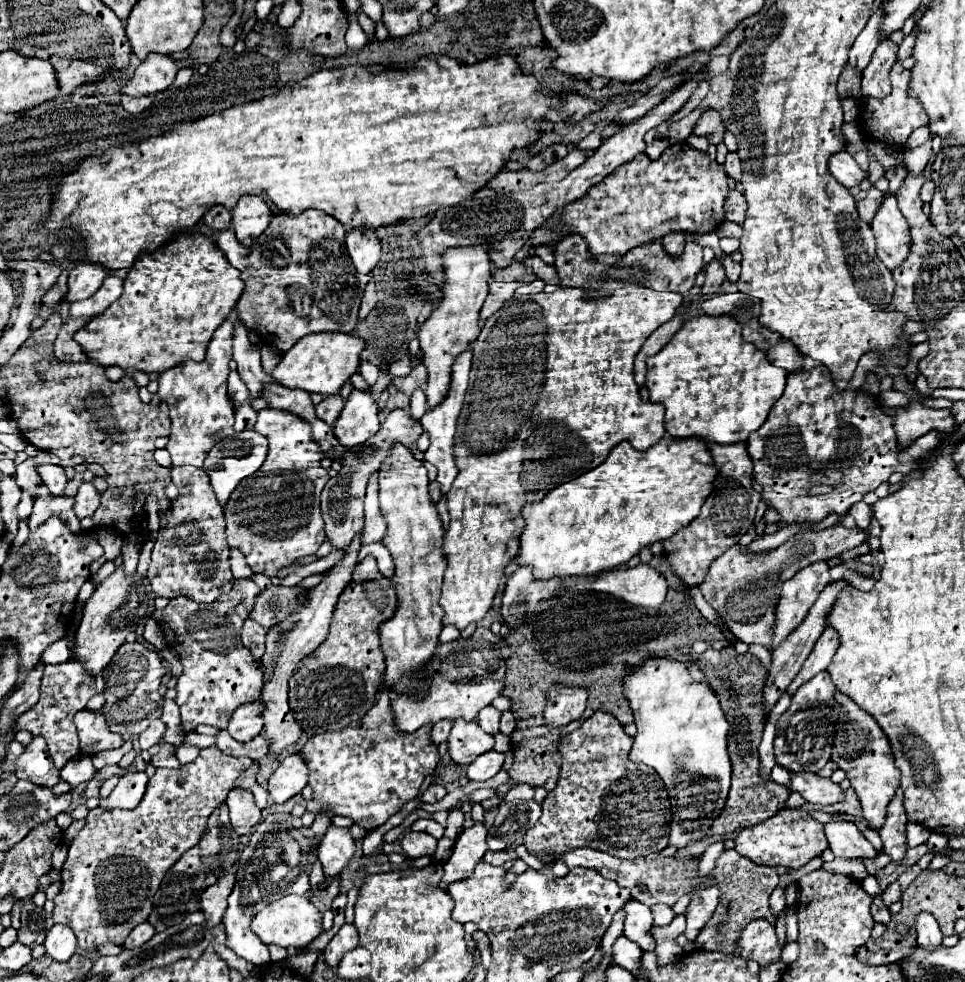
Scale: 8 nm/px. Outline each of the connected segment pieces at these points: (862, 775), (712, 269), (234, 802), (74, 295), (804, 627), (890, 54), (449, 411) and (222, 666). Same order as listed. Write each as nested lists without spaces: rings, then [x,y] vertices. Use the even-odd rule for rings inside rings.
[[[837,694],[839,702],[843,704],[841,716],[839,716],[839,724],[837,724],[837,732],[835,732],[835,740],[833,740],[833,756],[831,760],[849,760],[843,762],[841,768],[847,774],[847,780],[851,782],[851,788],[857,792],[859,802],[861,802],[861,810],[863,810],[863,818],[867,820],[867,828],[879,832],[885,820],[885,808],[889,804],[889,800],[895,796],[895,790],[899,788],[899,768],[893,762],[893,752],[889,746],[889,740],[885,736],[885,732],[879,728],[879,724],[873,720],[871,714],[867,714],[865,710],[861,710],[851,698],[847,698],[845,694]]]
[[[713,258],[707,264],[707,268],[705,268],[705,284],[701,286],[701,296],[719,292],[719,288],[721,288],[723,282],[725,282],[725,270],[721,266],[721,260],[719,258]]]
[[[231,790],[227,798],[229,806],[229,816],[231,816],[231,826],[237,834],[249,834],[253,826],[259,824],[261,820],[261,810],[257,808],[253,794],[247,790]]]
[[[81,264],[81,266],[73,268],[69,272],[67,300],[75,302],[75,300],[89,298],[103,284],[103,278],[109,274],[113,274],[113,272],[99,264]]]
[[[837,580],[837,582],[831,582],[827,586],[827,590],[823,590],[823,594],[819,594],[817,598],[817,604],[809,610],[805,622],[791,634],[787,636],[787,642],[783,642],[775,652],[773,652],[773,666],[771,666],[771,672],[769,672],[769,678],[767,678],[767,684],[765,684],[765,690],[763,690],[763,698],[765,698],[765,708],[767,712],[771,710],[771,706],[777,702],[777,698],[781,696],[781,692],[787,690],[787,686],[791,684],[791,680],[797,676],[797,670],[803,666],[805,658],[809,656],[809,652],[813,650],[813,644],[817,642],[819,634],[823,632],[825,628],[825,620],[827,620],[827,612],[831,610],[831,606],[835,604],[835,598],[837,598],[837,592],[843,590],[843,586],[847,586],[847,580]]]
[[[881,40],[871,56],[871,62],[863,70],[861,94],[865,98],[869,98],[869,96],[883,98],[891,92],[889,70],[891,70],[895,60],[897,60],[897,44],[891,40]]]
[[[473,344],[467,346],[467,350],[463,354],[459,354],[459,358],[455,358],[453,370],[451,370],[451,384],[449,384],[449,392],[445,396],[445,400],[441,404],[437,404],[435,408],[427,410],[425,416],[421,418],[421,426],[425,428],[425,432],[429,434],[429,448],[425,452],[425,460],[429,464],[433,464],[437,468],[437,482],[441,484],[441,492],[447,494],[455,476],[457,476],[457,468],[455,468],[455,460],[453,460],[453,436],[455,436],[455,422],[457,416],[461,412],[461,404],[463,404],[463,396],[467,390],[467,376],[469,376],[469,368],[471,368],[471,356],[473,356]]]
[[[239,578],[233,582],[233,588],[229,594],[225,594],[223,598],[219,598],[207,606],[197,604],[197,602],[189,600],[187,596],[177,596],[167,604],[167,608],[163,612],[153,612],[155,620],[159,622],[159,626],[163,630],[167,644],[179,652],[179,658],[183,664],[183,674],[177,680],[177,698],[175,698],[181,708],[183,730],[195,730],[199,724],[209,724],[209,726],[223,730],[223,728],[227,728],[227,722],[235,708],[239,708],[241,704],[247,704],[259,696],[261,686],[263,686],[263,672],[259,668],[259,662],[253,658],[253,654],[241,644],[241,626],[243,626],[245,618],[249,616],[257,594],[259,594],[259,588],[253,580]]]

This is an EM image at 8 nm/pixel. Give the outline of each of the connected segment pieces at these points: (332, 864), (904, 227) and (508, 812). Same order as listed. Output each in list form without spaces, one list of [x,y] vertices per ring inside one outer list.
[[[329,826],[327,834],[319,844],[319,862],[325,876],[337,876],[351,862],[355,852],[355,842],[349,836],[347,828]]]
[[[887,194],[877,208],[873,220],[871,220],[871,230],[875,234],[877,242],[877,256],[881,262],[891,270],[899,266],[911,246],[911,234],[909,234],[909,224],[903,218],[897,198],[893,194]]]
[[[533,800],[503,802],[487,834],[489,850],[503,850],[509,844],[521,844],[525,832],[539,820],[539,816],[541,804]]]

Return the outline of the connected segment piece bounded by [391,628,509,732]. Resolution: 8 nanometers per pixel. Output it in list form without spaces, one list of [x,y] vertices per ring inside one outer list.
[[[477,628],[473,636],[469,636],[467,640],[465,638],[457,638],[453,642],[447,642],[447,644],[439,644],[433,658],[431,658],[431,674],[433,674],[433,680],[431,680],[431,688],[425,696],[417,696],[417,698],[411,698],[411,696],[405,696],[405,694],[391,694],[391,708],[395,712],[395,724],[397,724],[397,730],[401,732],[415,732],[417,728],[425,726],[425,724],[435,724],[443,718],[449,718],[449,720],[455,720],[455,718],[465,718],[465,720],[473,720],[481,708],[489,706],[493,702],[493,698],[497,698],[503,690],[503,678],[505,678],[505,670],[507,670],[507,658],[505,654],[509,652],[507,644],[505,642],[497,642],[497,644],[491,644],[489,642],[489,628]]]

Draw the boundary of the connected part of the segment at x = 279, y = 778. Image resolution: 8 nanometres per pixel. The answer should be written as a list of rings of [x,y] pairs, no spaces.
[[[297,752],[289,754],[279,762],[277,770],[271,774],[267,792],[273,798],[273,802],[283,804],[285,800],[299,794],[307,786],[307,778],[309,778],[309,768],[303,762],[303,758]]]

